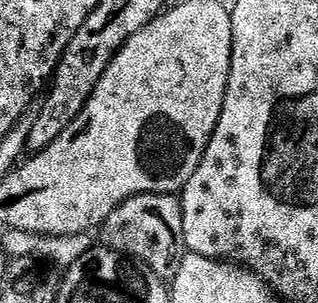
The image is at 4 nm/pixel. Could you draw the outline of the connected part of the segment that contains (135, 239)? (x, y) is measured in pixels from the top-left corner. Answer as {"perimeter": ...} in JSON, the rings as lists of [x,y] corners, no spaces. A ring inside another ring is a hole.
{"perimeter":[[[142,194],[132,196],[126,202],[122,202],[106,218],[98,235],[101,236],[103,247],[111,248],[112,251],[120,253],[125,258],[131,258],[139,262],[147,271],[159,276],[161,280],[170,282],[178,274],[178,261],[185,255],[184,235],[182,234],[182,206],[175,195],[169,194]]]}

